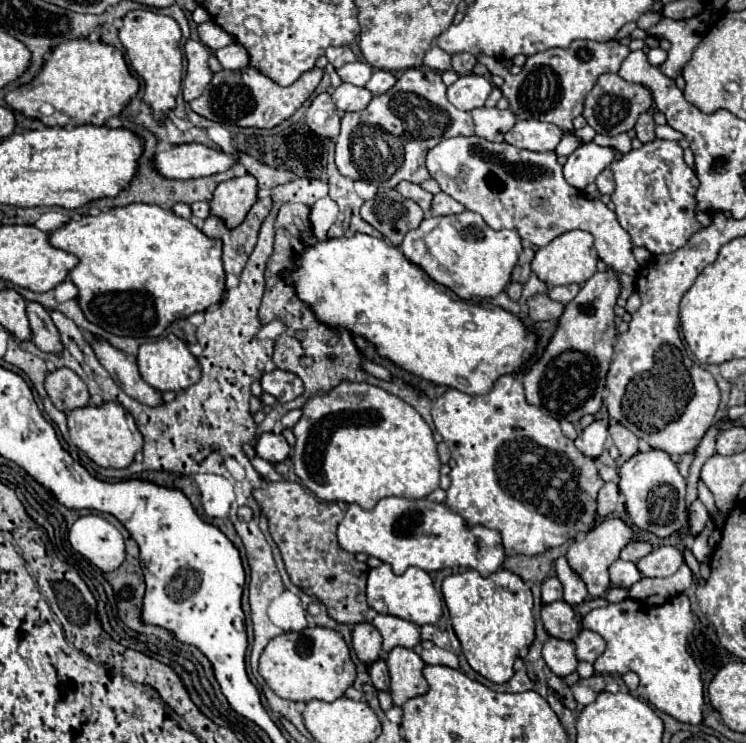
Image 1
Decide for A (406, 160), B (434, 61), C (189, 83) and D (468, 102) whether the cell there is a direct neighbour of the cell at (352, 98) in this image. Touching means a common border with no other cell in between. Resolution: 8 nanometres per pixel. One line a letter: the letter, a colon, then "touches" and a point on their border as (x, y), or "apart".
A: touches (360, 109)
B: apart
C: apart
D: apart

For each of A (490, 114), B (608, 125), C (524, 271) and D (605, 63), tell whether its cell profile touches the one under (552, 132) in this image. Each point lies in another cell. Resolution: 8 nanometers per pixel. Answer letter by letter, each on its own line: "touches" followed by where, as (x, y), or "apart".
A: touches (509, 129)
B: apart
C: apart
D: touches (542, 121)

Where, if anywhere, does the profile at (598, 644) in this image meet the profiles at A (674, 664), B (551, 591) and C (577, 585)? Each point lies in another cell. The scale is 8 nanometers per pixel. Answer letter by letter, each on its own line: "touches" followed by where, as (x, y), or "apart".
A: touches (601, 637)
B: apart
C: apart

